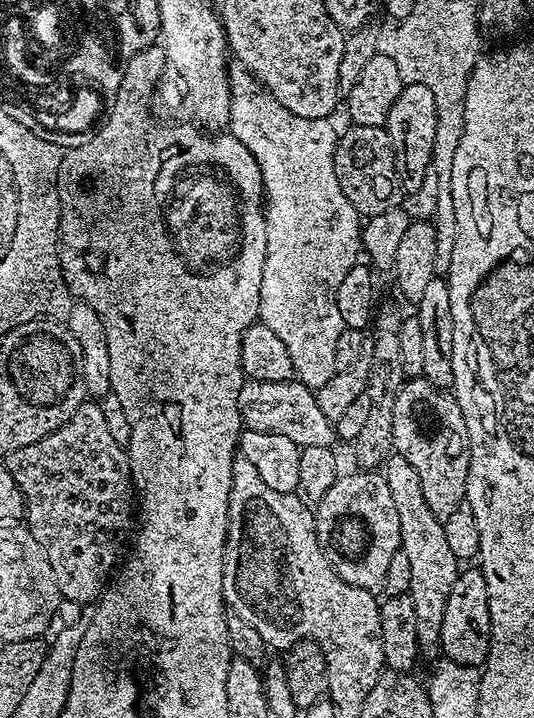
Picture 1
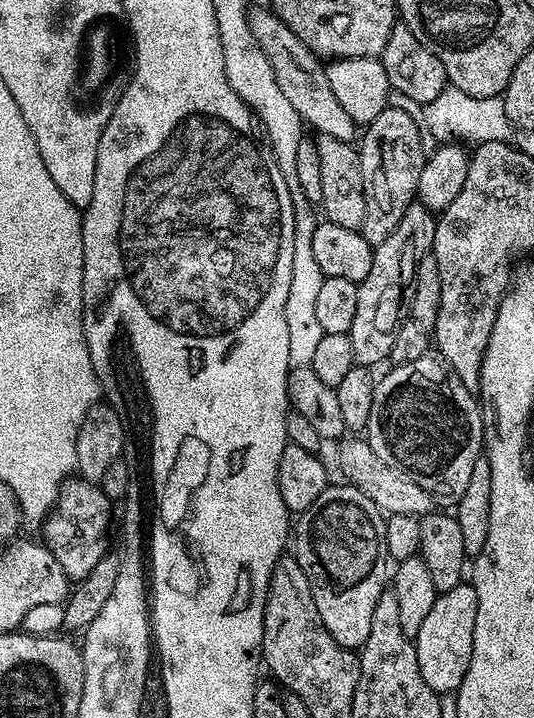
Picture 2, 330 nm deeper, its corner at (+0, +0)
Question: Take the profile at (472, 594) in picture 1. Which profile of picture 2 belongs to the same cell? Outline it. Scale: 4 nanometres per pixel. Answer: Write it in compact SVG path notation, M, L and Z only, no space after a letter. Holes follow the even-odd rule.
M462 582L450 590L439 593L430 614L422 621L414 637L418 654L418 670L426 678L426 686L437 694L452 694L460 687L470 666L474 650L474 626L478 618L478 594L471 583Z

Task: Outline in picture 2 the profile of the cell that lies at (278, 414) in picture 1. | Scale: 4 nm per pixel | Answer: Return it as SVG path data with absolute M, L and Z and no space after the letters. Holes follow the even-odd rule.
M348 439L339 445L340 464L344 467L343 479L352 487L359 488L362 494L366 494L366 498L370 498L370 502L374 502L374 506L378 506L381 512L388 516L410 514L419 518L433 511L434 497L422 490L422 486L418 486L418 482L414 482L408 472L402 471L397 464L382 462L382 458L378 458L378 454L374 454L374 450L368 445L367 439Z

